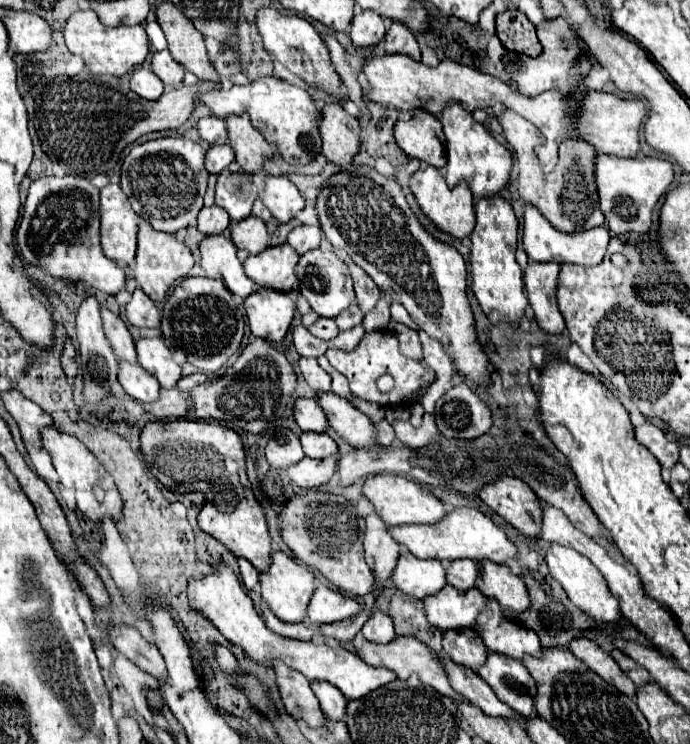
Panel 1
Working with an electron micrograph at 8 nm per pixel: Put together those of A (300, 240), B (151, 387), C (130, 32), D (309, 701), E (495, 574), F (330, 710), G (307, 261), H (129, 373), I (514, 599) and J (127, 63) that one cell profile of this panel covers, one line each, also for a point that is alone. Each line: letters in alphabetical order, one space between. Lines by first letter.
A
B H
C J
D
E I
F
G

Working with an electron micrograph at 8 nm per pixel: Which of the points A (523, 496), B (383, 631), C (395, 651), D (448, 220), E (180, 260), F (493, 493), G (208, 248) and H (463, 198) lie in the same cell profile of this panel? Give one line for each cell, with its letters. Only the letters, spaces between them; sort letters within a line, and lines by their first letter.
A F
B
C
D H
E
G

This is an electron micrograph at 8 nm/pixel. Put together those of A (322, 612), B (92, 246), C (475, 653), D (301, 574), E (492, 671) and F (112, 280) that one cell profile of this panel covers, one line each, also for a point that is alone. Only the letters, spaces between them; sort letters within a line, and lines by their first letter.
A
B F
C
D
E

